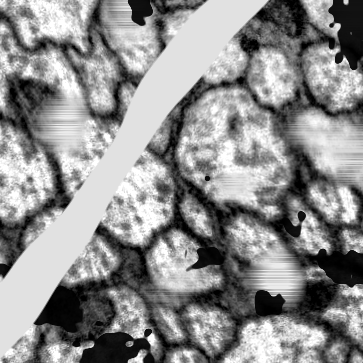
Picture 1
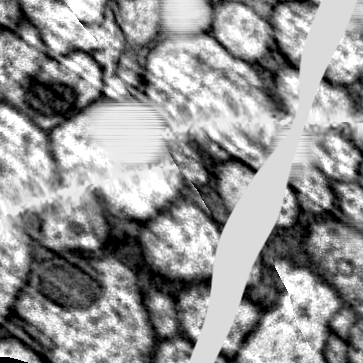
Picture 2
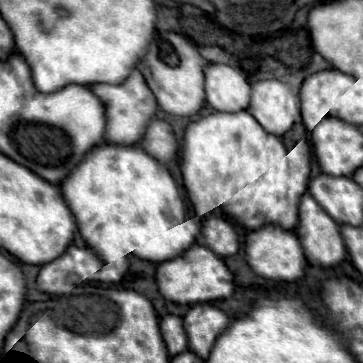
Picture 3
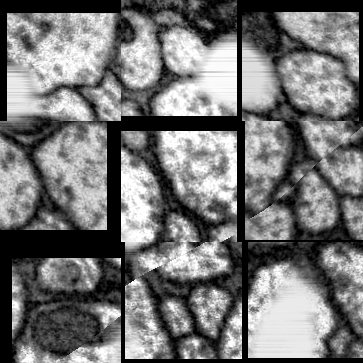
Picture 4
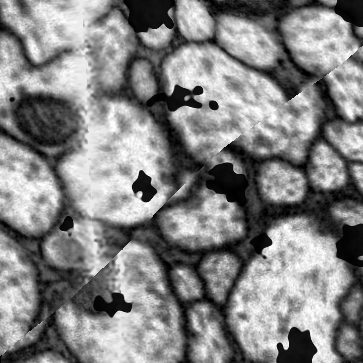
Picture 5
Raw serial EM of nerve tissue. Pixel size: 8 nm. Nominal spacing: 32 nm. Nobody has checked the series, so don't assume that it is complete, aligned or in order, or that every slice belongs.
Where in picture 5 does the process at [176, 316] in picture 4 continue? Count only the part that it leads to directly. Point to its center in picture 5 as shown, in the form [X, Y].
[189, 291]

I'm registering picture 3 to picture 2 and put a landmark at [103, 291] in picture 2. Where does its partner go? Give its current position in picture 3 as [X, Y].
[122, 320]

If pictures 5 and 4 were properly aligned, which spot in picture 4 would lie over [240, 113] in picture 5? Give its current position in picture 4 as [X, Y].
[229, 158]

